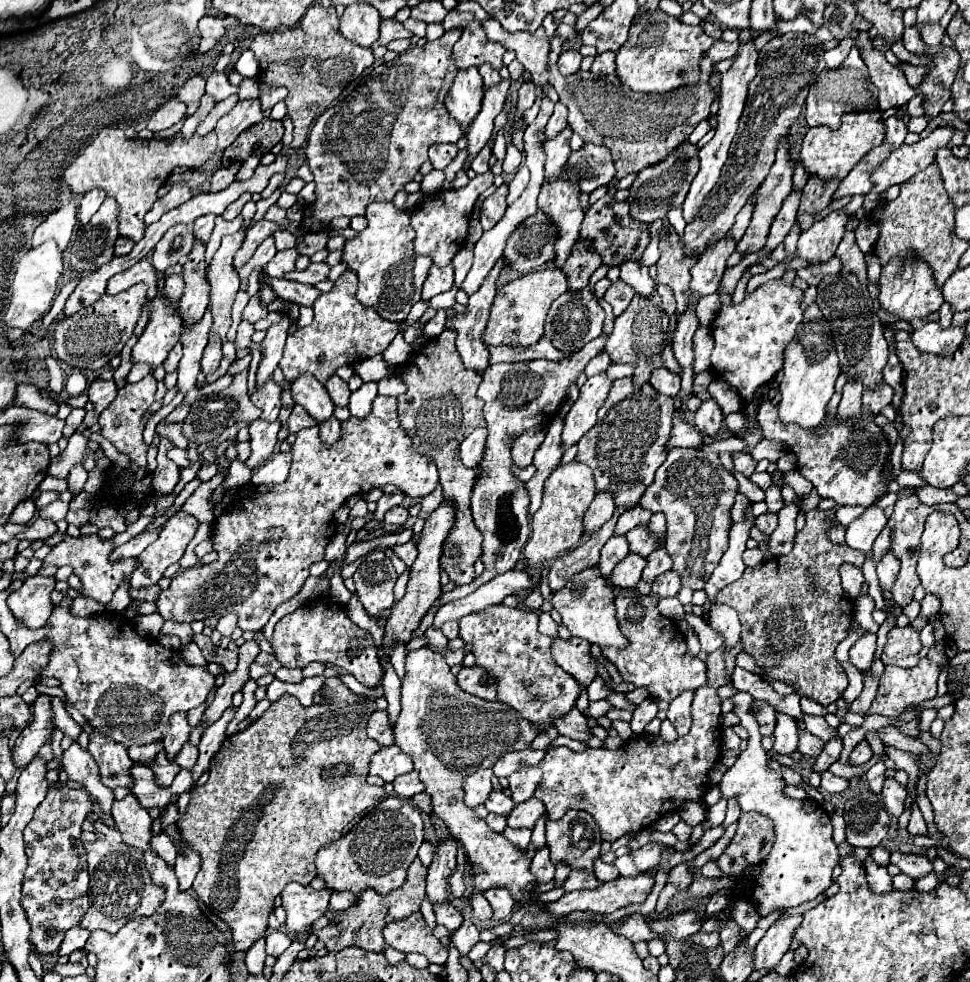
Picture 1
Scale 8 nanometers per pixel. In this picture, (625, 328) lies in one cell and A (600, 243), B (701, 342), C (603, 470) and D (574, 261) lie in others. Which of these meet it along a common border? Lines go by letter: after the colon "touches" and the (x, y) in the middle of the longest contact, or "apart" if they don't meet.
A: apart
B: apart
C: touches (635, 385)
D: apart

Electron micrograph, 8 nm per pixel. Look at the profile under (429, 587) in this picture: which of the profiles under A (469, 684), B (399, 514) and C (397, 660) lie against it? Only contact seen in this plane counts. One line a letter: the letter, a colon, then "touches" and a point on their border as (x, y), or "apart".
A: apart
B: apart
C: touches (393, 645)

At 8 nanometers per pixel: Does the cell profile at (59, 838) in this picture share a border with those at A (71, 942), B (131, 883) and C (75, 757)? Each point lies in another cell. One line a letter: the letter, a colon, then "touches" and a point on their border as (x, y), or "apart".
A: touches (64, 934)
B: touches (89, 884)
C: touches (88, 794)

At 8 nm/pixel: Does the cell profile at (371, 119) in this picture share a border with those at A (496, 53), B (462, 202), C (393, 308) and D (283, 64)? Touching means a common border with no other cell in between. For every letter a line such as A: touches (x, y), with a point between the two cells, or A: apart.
A: touches (452, 51)
B: apart
C: touches (375, 202)
D: touches (316, 120)

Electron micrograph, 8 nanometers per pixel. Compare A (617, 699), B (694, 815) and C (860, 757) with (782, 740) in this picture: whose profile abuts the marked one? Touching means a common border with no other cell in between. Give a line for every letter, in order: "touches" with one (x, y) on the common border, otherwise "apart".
A: apart
B: apart
C: apart

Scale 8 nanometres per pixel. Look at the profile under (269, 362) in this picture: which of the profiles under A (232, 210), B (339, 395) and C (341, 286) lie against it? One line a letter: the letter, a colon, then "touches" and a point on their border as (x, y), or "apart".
A: apart
B: apart
C: touches (283, 349)

